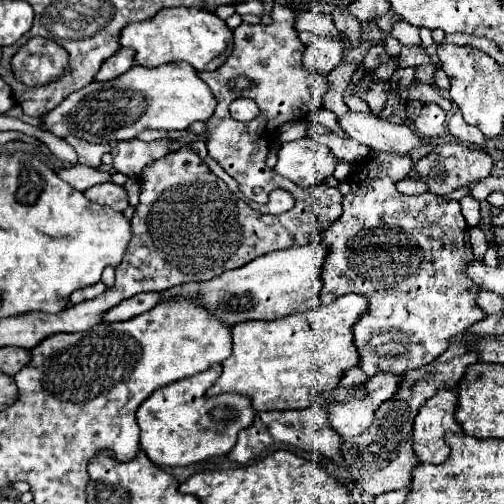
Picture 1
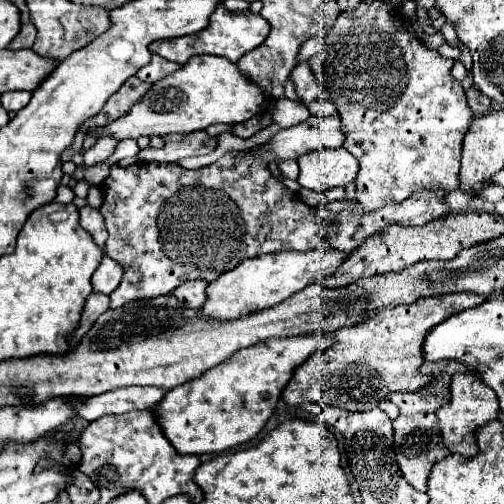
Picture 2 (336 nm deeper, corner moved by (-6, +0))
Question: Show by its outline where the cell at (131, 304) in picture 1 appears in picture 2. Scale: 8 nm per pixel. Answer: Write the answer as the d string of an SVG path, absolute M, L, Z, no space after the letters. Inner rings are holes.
M194 280L194 282L184 282L182 286L178 286L178 290L174 290L174 298L178 298L184 306L188 308L198 308L204 300L206 300L206 284L202 280Z

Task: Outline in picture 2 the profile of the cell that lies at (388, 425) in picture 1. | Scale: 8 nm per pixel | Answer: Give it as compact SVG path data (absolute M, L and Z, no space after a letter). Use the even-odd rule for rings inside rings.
M414 414L414 416L398 416L394 420L394 452L398 468L402 470L402 476L410 486L414 486L420 492L426 492L426 480L430 474L430 468L446 458L450 452L442 442L438 418L434 414Z

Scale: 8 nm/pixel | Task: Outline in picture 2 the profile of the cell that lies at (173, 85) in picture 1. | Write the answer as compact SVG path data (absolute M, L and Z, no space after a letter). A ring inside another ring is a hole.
M194 56L174 74L154 82L148 94L138 100L124 118L110 122L106 128L96 130L100 136L114 136L116 140L140 138L152 134L188 134L204 130L210 124L238 124L246 122L266 108L264 96L256 84L238 74L236 64L222 56Z

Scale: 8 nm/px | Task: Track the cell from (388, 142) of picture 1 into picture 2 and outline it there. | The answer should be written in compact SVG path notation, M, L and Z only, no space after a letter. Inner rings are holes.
M338 114L334 116L310 116L306 122L280 130L268 144L258 146L258 154L264 162L296 160L300 154L318 148L338 148L346 140Z

